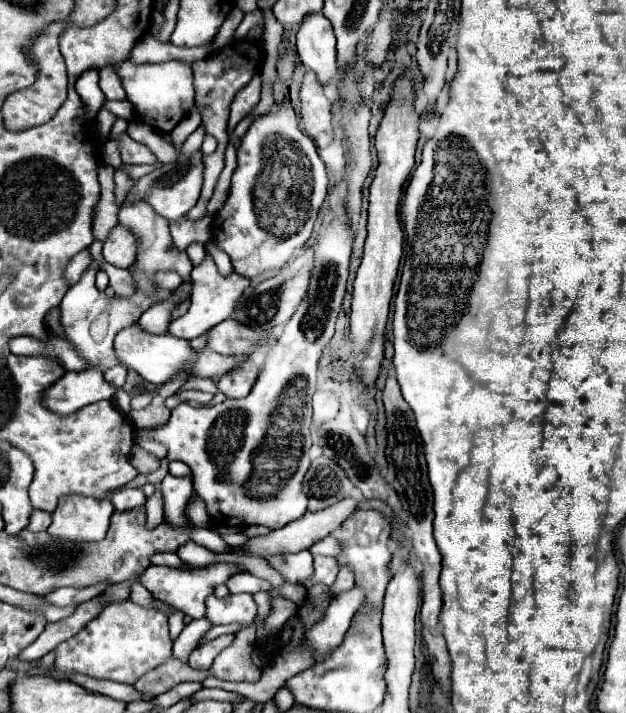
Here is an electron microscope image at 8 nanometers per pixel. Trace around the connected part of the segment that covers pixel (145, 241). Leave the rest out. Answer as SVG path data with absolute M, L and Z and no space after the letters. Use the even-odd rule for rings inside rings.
M137 201L135 205L123 205L121 211L119 211L119 223L123 227L131 229L131 233L139 239L137 259L135 259L133 267L129 269L135 289L141 289L141 291L147 291L147 293L155 293L159 289L157 283L155 283L155 273L157 271L177 271L183 278L183 283L190 280L193 265L191 265L189 255L181 253L181 249L171 249L173 247L173 239L169 235L169 221L165 221L163 217L153 213L153 209L147 203Z

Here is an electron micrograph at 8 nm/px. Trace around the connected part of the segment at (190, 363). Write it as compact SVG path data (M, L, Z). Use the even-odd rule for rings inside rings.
M137 321L133 325L121 329L115 335L115 353L117 353L119 361L127 369L133 369L145 381L155 383L155 385L169 383L169 381L173 381L183 371L187 371L191 375L197 375L197 377L221 377L221 375L237 369L237 365L241 365L241 363L245 363L249 359L249 355L219 355L219 353L213 353L209 349L193 351L191 345L189 345L189 341L171 337L169 333L165 333L165 335L145 333L137 325Z

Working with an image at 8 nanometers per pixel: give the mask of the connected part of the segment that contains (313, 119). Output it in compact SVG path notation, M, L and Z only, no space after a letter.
M307 71L301 87L301 119L305 133L313 139L317 149L323 149L333 143L331 107L333 101L325 97L321 85L315 79L315 73Z

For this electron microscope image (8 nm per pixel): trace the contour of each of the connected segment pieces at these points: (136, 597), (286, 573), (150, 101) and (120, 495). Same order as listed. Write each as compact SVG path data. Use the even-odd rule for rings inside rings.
M135 583L135 585L131 587L131 601L139 603L139 605L143 605L143 607L155 607L155 609L161 609L159 605L153 603L153 595L151 595L141 583Z
M309 551L271 555L267 561L289 581L303 585L313 575L313 557Z
M131 61L117 63L117 73L123 79L123 87L127 91L127 99L133 103L137 115L145 119L159 133L171 133L171 129L189 113L195 105L193 91L193 73L191 65L183 61L167 61L167 63L145 63L133 65Z
M123 487L123 489L113 491L111 503L113 503L113 507L115 507L117 511L125 511L125 509L133 509L133 507L145 505L145 495L143 495L141 489Z

